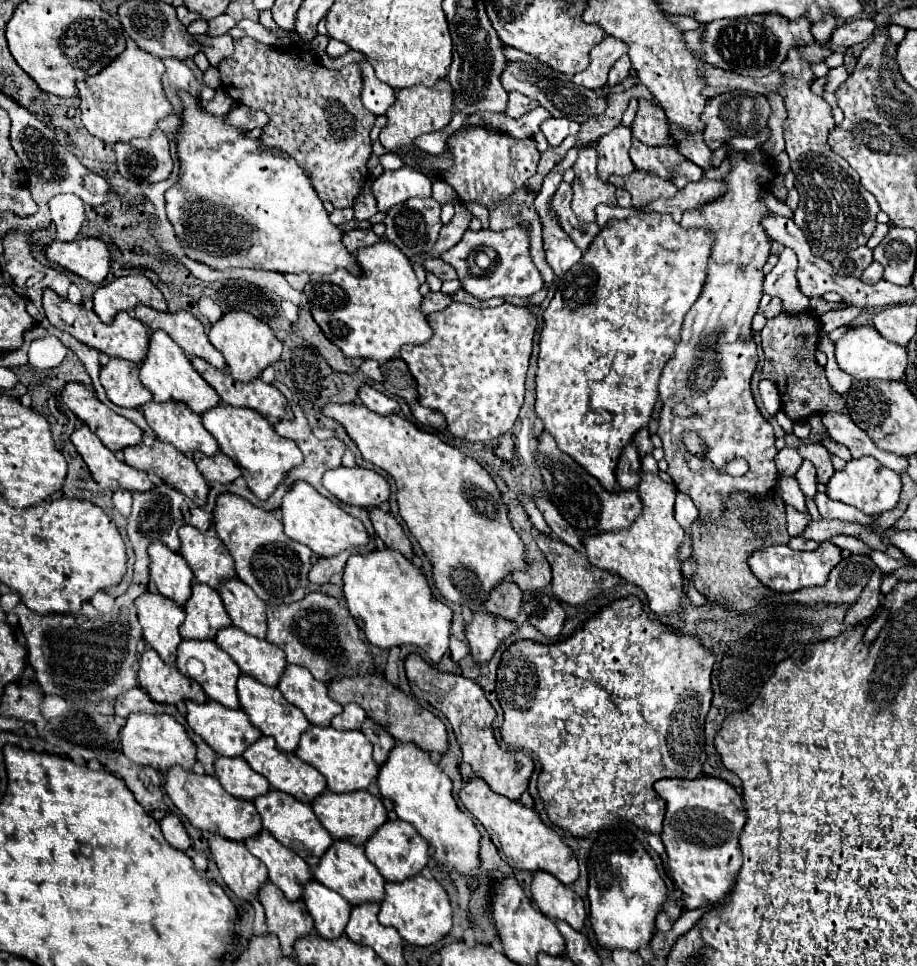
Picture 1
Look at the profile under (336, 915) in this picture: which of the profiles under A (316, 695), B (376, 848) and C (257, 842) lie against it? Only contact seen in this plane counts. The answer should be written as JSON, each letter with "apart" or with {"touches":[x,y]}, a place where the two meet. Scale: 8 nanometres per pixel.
{"A":"apart","B":"apart","C":{"touches":[302,886]}}

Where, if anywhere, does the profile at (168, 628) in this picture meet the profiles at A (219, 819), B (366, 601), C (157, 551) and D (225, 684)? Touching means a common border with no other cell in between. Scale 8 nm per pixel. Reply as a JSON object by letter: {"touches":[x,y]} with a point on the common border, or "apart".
{"A":"apart","B":"apart","C":{"touches":[170,599]},"D":{"touches":[176,650]}}

